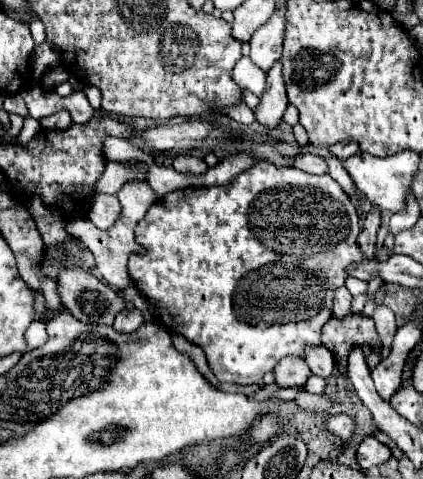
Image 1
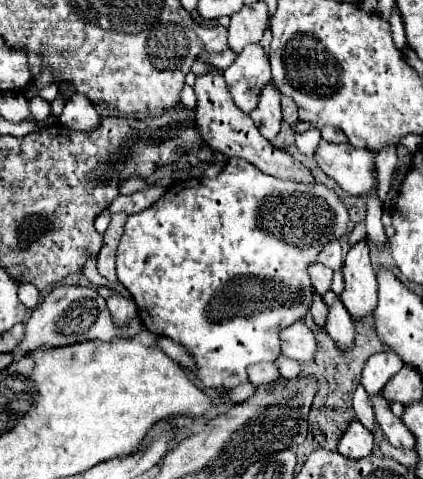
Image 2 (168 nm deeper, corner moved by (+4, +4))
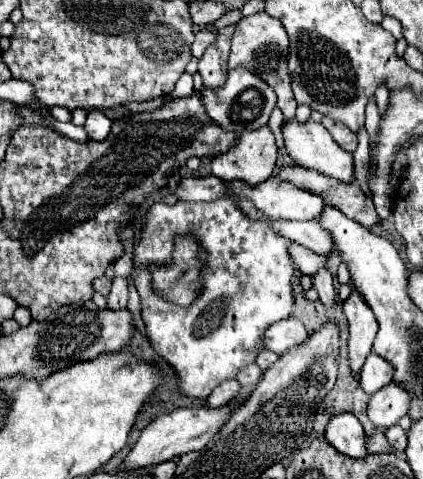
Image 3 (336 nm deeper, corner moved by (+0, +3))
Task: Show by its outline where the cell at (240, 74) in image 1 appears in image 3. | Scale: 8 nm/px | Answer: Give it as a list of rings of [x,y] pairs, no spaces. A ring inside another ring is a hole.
[[[184,73],[176,83],[171,95],[175,98],[182,98],[189,96],[194,92],[193,74]]]

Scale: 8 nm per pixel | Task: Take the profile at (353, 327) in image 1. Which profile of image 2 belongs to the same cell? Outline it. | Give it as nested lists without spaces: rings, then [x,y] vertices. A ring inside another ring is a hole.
[[[316,293],[314,295],[314,305],[312,305],[312,317],[314,317],[314,321],[318,323],[318,325],[324,325],[326,323],[326,313],[328,313],[328,307],[324,305],[324,301],[320,299],[320,295]]]

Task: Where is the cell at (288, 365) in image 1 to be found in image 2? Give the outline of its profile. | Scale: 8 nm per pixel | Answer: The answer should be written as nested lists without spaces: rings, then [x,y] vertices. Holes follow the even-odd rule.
[[[258,363],[258,365],[248,367],[248,381],[252,385],[264,385],[278,377],[280,375],[278,375],[278,369],[274,367],[274,363]]]

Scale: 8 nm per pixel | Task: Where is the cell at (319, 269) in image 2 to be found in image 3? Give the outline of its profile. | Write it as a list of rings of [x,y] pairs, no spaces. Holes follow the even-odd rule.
[[[294,244],[294,246],[290,248],[290,254],[292,254],[292,258],[294,258],[294,262],[296,262],[296,266],[298,266],[298,270],[300,270],[302,274],[314,276],[320,268],[326,266],[326,258],[324,258],[324,256],[318,256],[318,254],[310,252],[308,248],[304,248],[304,246],[300,246],[300,244]]]

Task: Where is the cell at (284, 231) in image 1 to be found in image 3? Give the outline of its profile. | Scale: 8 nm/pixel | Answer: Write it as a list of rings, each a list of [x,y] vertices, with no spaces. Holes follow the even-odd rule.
[[[274,176],[268,178],[268,180],[264,180],[264,182],[260,182],[260,184],[256,184],[256,186],[250,186],[250,184],[242,182],[242,180],[232,180],[232,182],[226,182],[226,188],[228,188],[226,196],[222,196],[222,198],[218,198],[218,200],[212,200],[212,202],[182,202],[182,200],[180,200],[180,202],[176,202],[176,204],[172,204],[172,206],[168,206],[168,204],[152,204],[152,206],[144,212],[144,218],[142,218],[142,224],[140,224],[140,240],[138,240],[136,246],[134,246],[134,258],[132,258],[132,276],[134,276],[136,290],[138,290],[140,298],[142,298],[142,320],[144,320],[146,334],[148,334],[148,338],[150,338],[150,344],[152,344],[152,348],[154,348],[170,366],[176,368],[176,372],[178,372],[178,376],[180,376],[180,388],[182,388],[182,392],[184,392],[186,396],[194,396],[194,398],[208,398],[208,394],[210,394],[218,384],[222,384],[222,382],[226,382],[226,380],[236,380],[236,374],[240,372],[240,368],[244,368],[246,364],[256,362],[256,356],[258,356],[262,350],[266,350],[266,346],[262,344],[266,328],[272,326],[272,324],[276,324],[276,322],[280,322],[280,320],[284,320],[284,318],[288,318],[288,316],[292,314],[292,310],[294,310],[294,290],[292,290],[294,260],[292,260],[292,256],[290,256],[290,246],[292,246],[294,242],[288,240],[288,238],[284,238],[284,236],[280,236],[280,234],[276,234],[274,228],[272,228],[272,224],[270,224],[270,220],[280,220],[280,218],[282,218],[282,220],[318,220],[320,214],[322,214],[322,210],[324,210],[324,206],[326,206],[320,196],[314,196],[314,194],[310,194],[310,192],[306,192],[306,190],[300,190],[300,188],[288,184],[288,182],[282,182],[282,180],[274,178]],[[236,198],[246,198],[246,200],[250,200],[250,202],[256,206],[256,210],[258,210],[266,220],[250,220],[250,218],[238,208]],[[184,234],[194,236],[194,238],[198,240],[198,246],[206,252],[204,266],[200,268],[200,286],[202,286],[202,288],[198,290],[196,300],[194,300],[188,308],[182,308],[182,306],[178,306],[178,304],[166,300],[162,294],[158,294],[158,292],[154,290],[154,286],[152,286],[152,270],[150,270],[150,266],[154,266],[154,264],[158,266],[158,264],[170,264],[170,262],[172,262],[174,238],[176,238],[176,236],[184,236]]]

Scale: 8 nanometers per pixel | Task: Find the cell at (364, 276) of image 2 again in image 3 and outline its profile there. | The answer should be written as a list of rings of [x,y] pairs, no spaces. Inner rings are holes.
[[[352,288],[352,294],[348,296],[348,300],[342,302],[342,308],[350,324],[348,356],[350,356],[352,372],[356,374],[362,368],[366,356],[372,352],[372,342],[374,342],[378,324],[376,324],[374,312],[370,310],[370,306],[366,304],[366,300],[360,296],[356,288]]]

